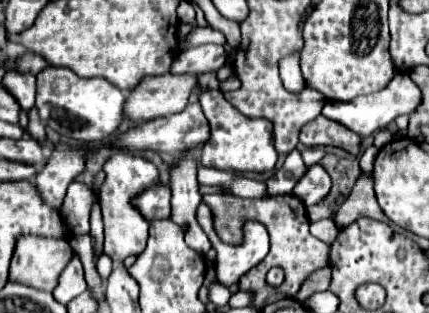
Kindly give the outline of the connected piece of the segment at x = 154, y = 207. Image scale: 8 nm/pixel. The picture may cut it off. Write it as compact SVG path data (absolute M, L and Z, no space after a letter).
M159 184L159 186L143 192L143 196L139 196L135 200L135 206L137 206L137 210L141 210L141 214L145 214L145 218L149 222L153 222L153 220L161 220L161 218L171 216L169 200L171 200L169 184Z

